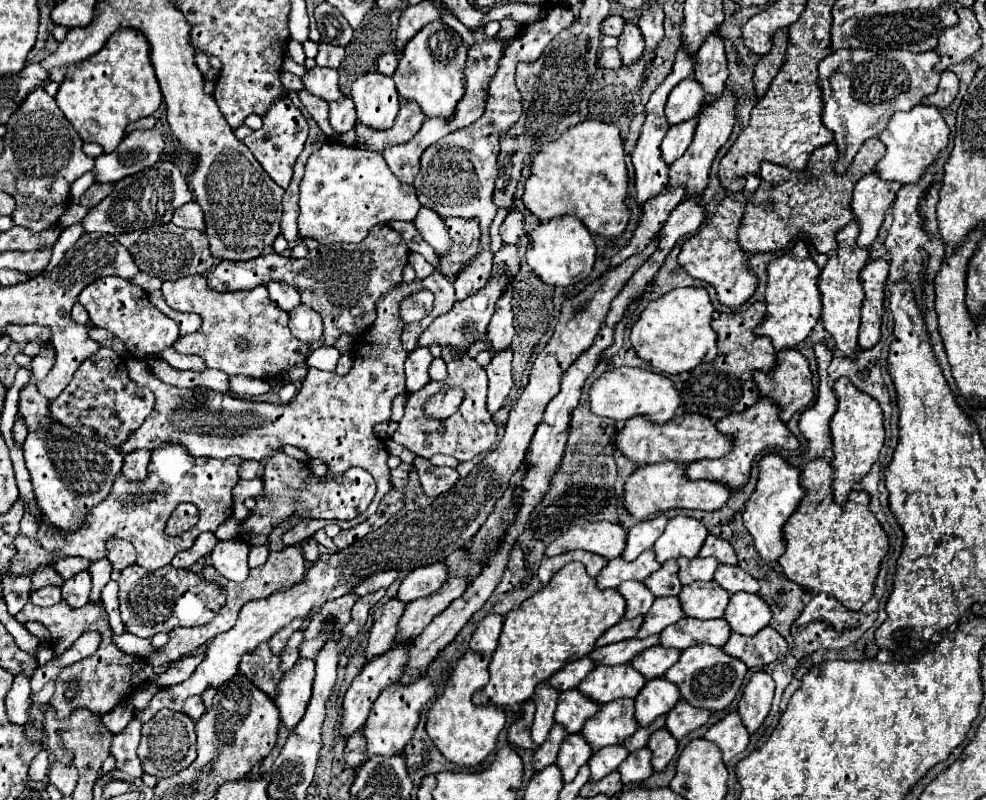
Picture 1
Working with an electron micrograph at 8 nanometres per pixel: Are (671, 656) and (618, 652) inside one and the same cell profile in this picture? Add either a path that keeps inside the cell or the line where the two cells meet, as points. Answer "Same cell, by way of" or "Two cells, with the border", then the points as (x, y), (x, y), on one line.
Two cells, with the border (630, 663), (633, 660), (633, 657), (635, 657), (635, 655), (638, 655), (641, 651), (644, 651), (649, 647), (654, 647), (655, 645), (659, 644)

